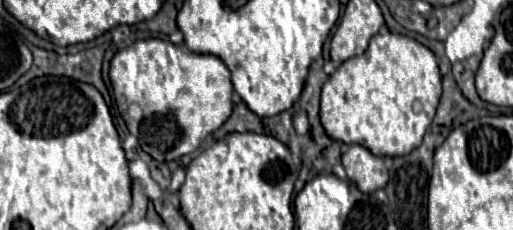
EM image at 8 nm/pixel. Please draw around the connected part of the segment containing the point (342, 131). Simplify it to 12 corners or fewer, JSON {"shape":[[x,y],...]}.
{"shape":[[383,26],[321,90],[343,144],[405,156],[441,98],[435,54]]}

